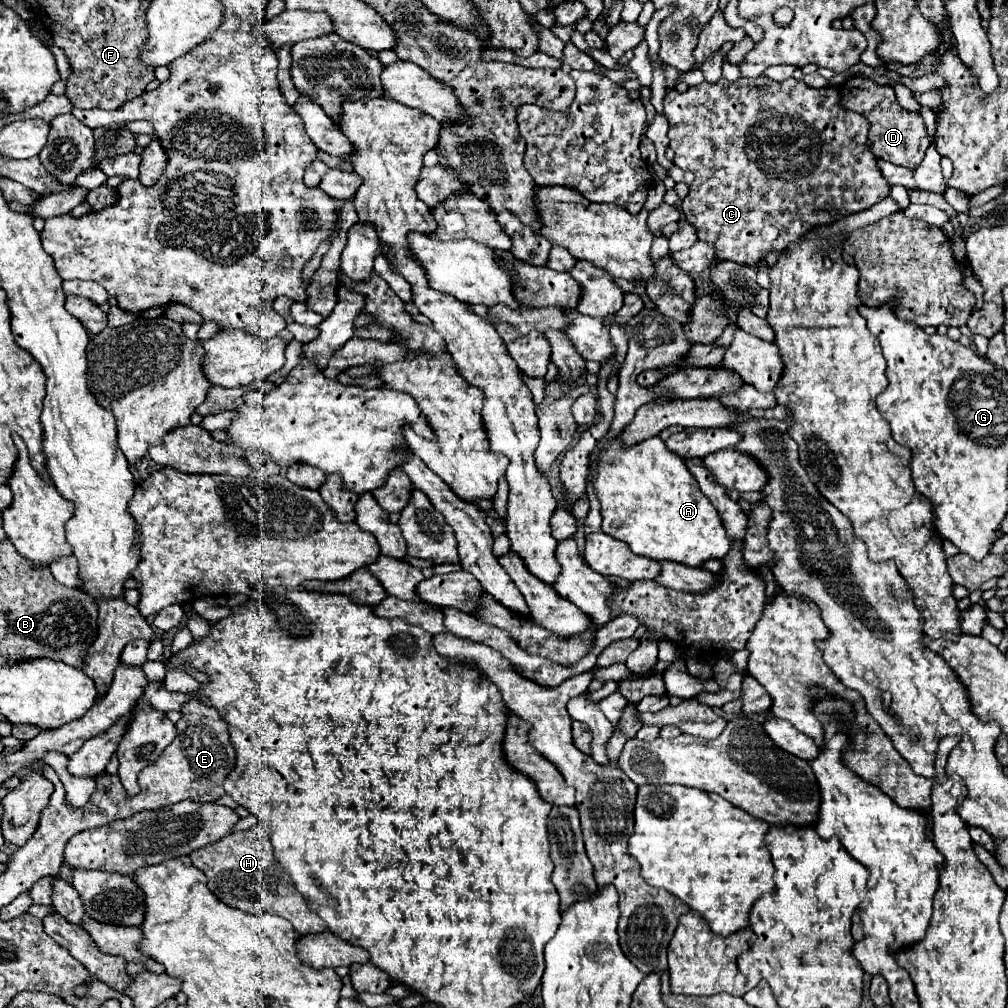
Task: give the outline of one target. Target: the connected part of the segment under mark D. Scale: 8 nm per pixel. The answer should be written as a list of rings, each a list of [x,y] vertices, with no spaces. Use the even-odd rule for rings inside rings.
[[[860,78],[860,84],[864,84],[864,88],[860,88],[860,92],[856,96],[856,102],[866,106],[866,108],[860,108],[860,114],[870,124],[870,130],[868,130],[870,150],[876,156],[880,156],[880,158],[884,158],[892,164],[906,166],[906,168],[918,168],[920,162],[924,160],[924,152],[930,144],[930,138],[926,134],[926,128],[924,128],[924,122],[922,122],[920,114],[900,108],[898,102],[896,102],[896,94],[890,92],[892,90],[890,86],[880,86],[880,84],[876,84],[872,80],[866,80],[866,78]],[[860,94],[864,94],[864,96],[860,96]],[[890,100],[894,100],[892,108],[890,108]]]

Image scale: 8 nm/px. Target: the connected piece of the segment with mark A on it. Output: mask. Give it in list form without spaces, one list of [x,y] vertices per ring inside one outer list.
[[[620,436],[610,438],[596,452],[594,464],[588,466],[594,492],[602,506],[602,530],[622,542],[626,542],[634,554],[652,560],[674,560],[686,566],[702,566],[704,560],[724,558],[730,550],[730,538],[722,526],[722,520],[710,500],[700,492],[696,478],[688,472],[684,460],[676,452],[668,450],[656,436],[638,444],[626,446]]]

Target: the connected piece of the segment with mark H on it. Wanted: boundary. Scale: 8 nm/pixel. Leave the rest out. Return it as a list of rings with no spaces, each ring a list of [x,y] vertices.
[[[248,828],[232,832],[224,840],[208,844],[206,848],[190,852],[188,856],[196,868],[202,868],[208,878],[208,888],[224,904],[250,914],[278,914],[286,918],[298,934],[316,934],[326,930],[326,924],[308,908],[304,896],[294,888],[288,874],[274,860],[272,844],[262,830]]]

